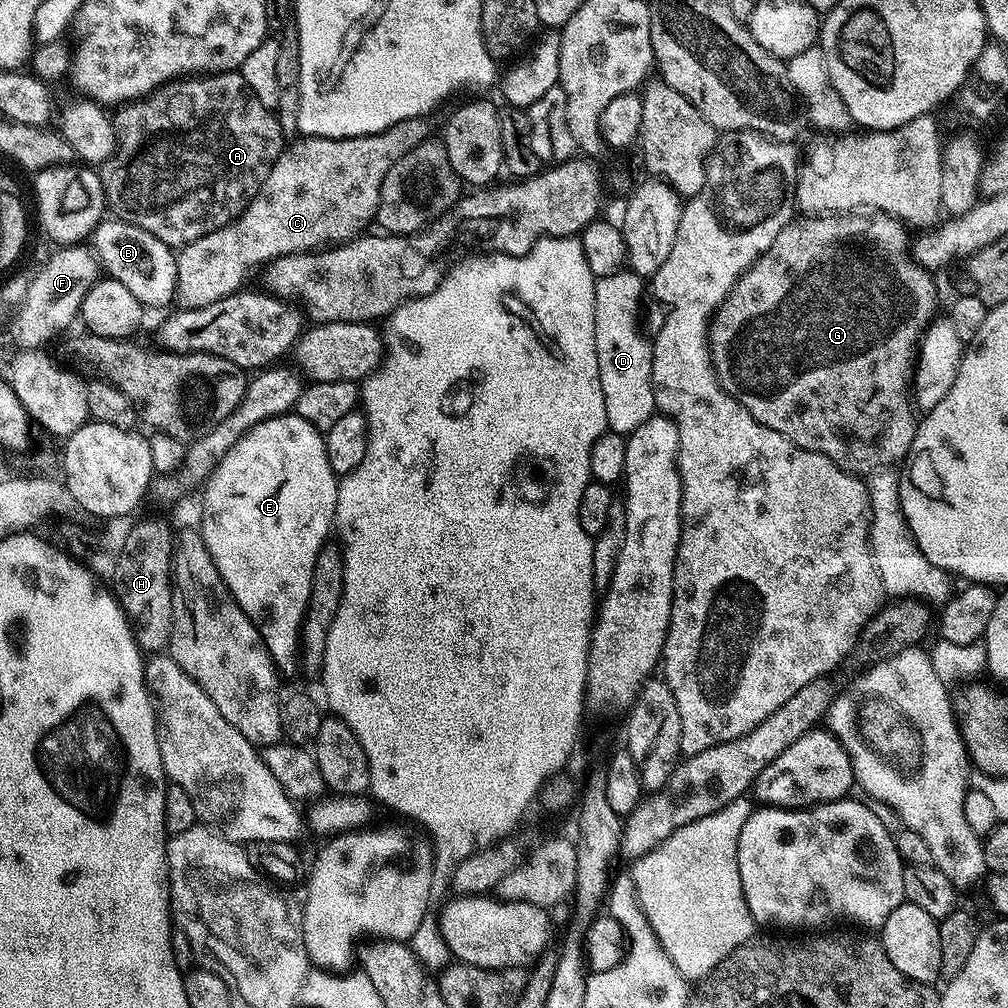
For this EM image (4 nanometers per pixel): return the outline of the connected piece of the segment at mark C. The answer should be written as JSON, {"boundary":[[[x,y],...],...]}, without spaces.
{"boundary":[[[415,116],[402,122],[394,122],[394,126],[369,136],[304,136],[293,139],[274,162],[270,174],[266,174],[266,182],[262,182],[256,197],[236,219],[179,249],[176,257],[176,300],[185,308],[210,306],[210,302],[218,302],[241,291],[245,287],[244,279],[247,278],[248,271],[256,266],[258,268],[275,256],[311,252],[321,246],[335,246],[355,240],[367,229],[364,227],[368,223],[371,225],[375,221],[382,182],[386,174],[390,174],[390,166],[394,166],[394,162],[398,162],[402,154],[410,154],[414,146],[429,139],[428,122],[428,116]]]}

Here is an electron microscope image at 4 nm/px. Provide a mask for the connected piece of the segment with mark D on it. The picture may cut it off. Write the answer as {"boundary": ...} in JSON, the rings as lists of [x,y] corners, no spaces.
{"boundary":[[[628,268],[620,269],[612,275],[601,276],[595,284],[594,298],[594,346],[597,351],[599,382],[602,387],[603,402],[609,431],[627,436],[642,422],[655,413],[652,388],[652,343],[640,327],[642,310],[642,290],[646,288],[643,277]]]}

